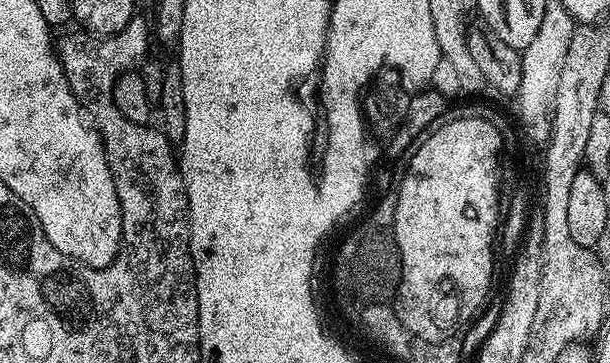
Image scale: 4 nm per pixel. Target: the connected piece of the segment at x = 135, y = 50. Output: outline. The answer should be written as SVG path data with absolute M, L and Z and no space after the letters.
M132 18L125 26L125 30L112 36L89 38L86 31L75 30L72 36L58 41L57 51L59 60L63 64L63 73L78 100L88 105L91 103L95 108L110 109L112 107L111 95L116 78L122 72L138 69L141 61L148 55L147 47L153 44L152 25L148 21L146 24L139 19Z

